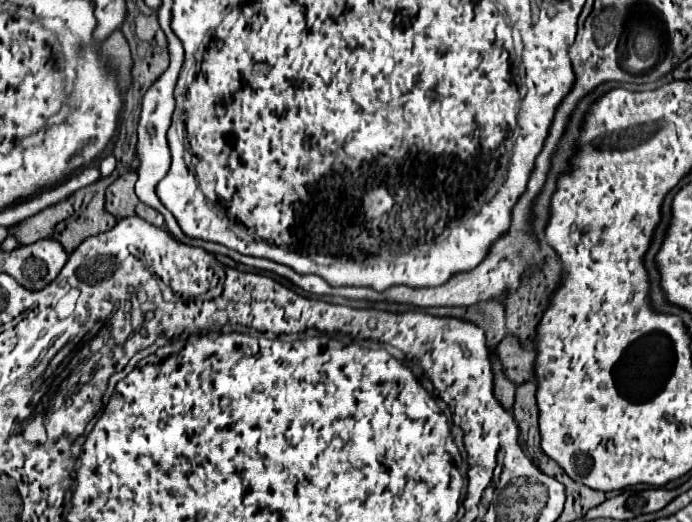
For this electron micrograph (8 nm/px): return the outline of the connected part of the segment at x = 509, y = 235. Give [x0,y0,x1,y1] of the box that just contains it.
[243,72,611,306]

